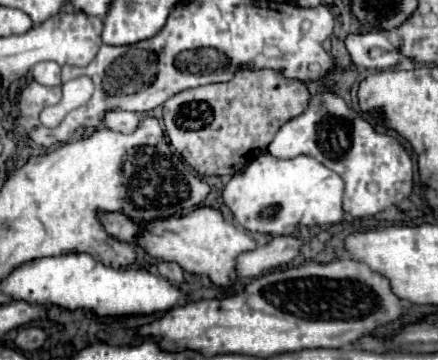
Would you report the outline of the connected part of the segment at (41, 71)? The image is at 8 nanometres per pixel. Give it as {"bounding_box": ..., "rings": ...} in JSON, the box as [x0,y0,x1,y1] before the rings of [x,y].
{"bounding_box":[32,61,60,85],"rings":[[[42,61],[32,67],[34,81],[42,85],[60,85],[60,65],[54,61]]]}

